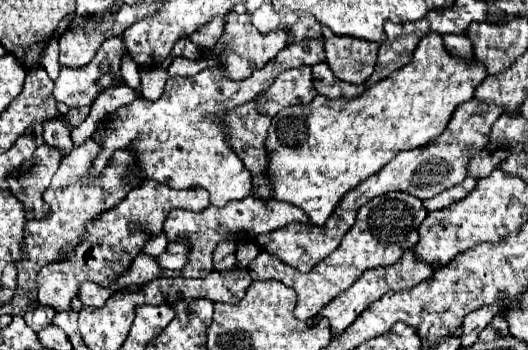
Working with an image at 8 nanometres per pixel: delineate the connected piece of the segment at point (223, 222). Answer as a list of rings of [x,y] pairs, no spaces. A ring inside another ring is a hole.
[[[248,196],[244,200],[228,202],[224,208],[208,206],[202,212],[188,212],[188,210],[172,210],[164,222],[164,232],[168,242],[172,240],[188,240],[188,260],[184,268],[180,270],[184,278],[204,278],[212,272],[212,252],[222,240],[242,240],[242,238],[254,238],[258,234],[272,232],[276,228],[282,228],[290,222],[308,222],[304,212],[300,208],[292,208],[292,204],[284,204],[278,200],[260,200],[254,196]]]

